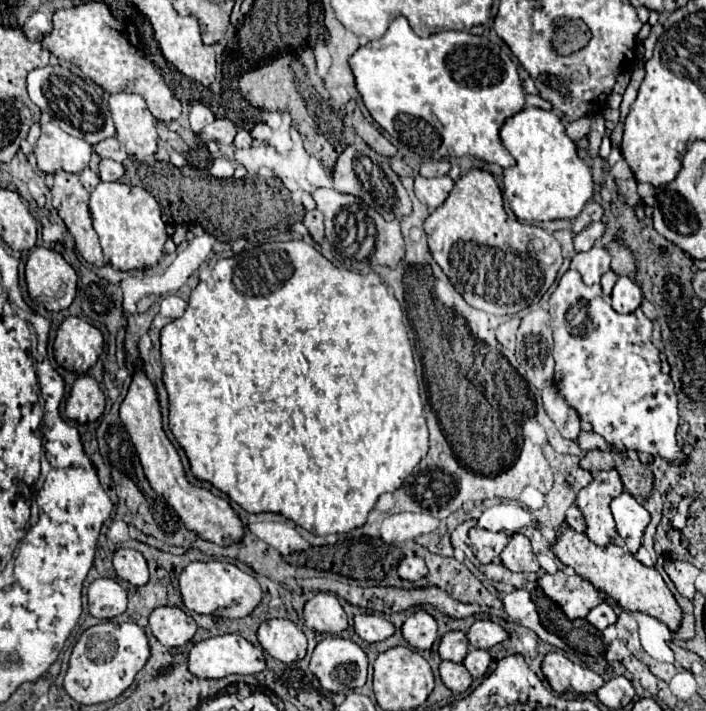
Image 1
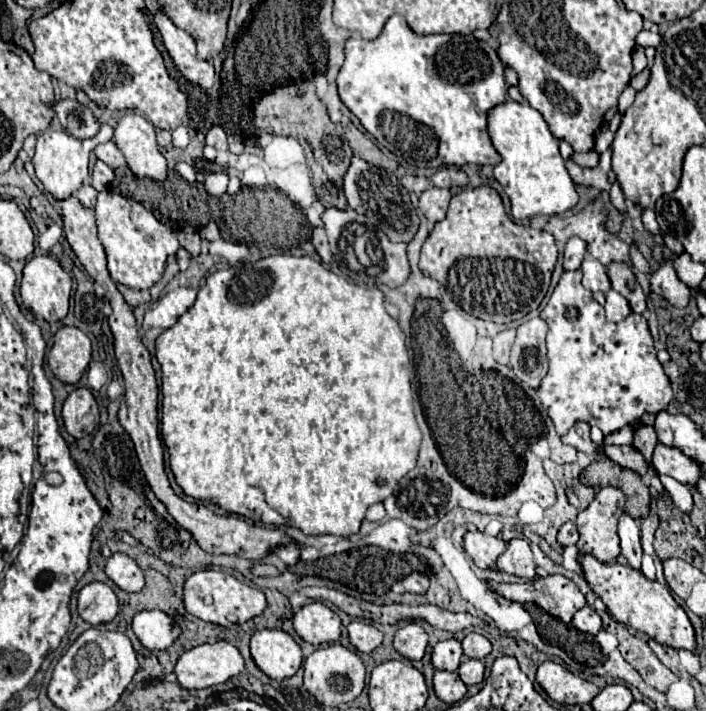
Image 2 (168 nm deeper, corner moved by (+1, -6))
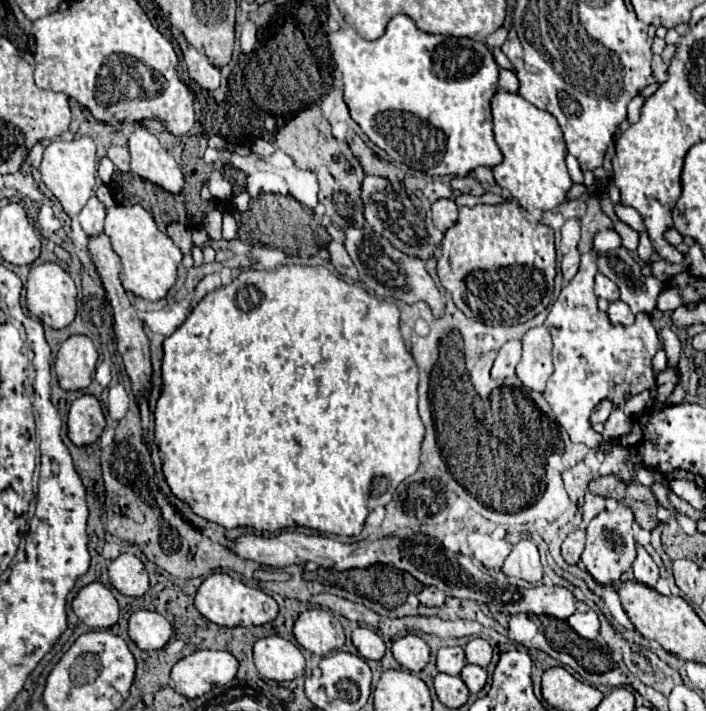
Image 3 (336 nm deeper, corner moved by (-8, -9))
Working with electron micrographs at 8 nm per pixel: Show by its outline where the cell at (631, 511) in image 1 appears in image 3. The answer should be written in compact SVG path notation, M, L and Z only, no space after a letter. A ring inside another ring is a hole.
M637 543L637 557L633 561L633 571L635 571L637 581L641 581L649 587L655 587L655 583L659 579L659 569L657 569L655 561L651 559L651 555L639 543Z

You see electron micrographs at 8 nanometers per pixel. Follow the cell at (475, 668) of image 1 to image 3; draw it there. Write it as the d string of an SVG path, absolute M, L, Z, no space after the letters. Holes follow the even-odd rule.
M467 663L463 667L463 671L461 671L461 679L465 681L465 685L469 687L471 693L479 693L487 683L487 671L483 667L479 667L479 665Z

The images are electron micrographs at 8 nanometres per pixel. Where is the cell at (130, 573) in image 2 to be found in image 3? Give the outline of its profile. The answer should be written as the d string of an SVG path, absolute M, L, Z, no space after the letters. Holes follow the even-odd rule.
M119 555L109 565L109 581L111 585L129 597L141 597L149 589L149 575L145 565L135 555Z

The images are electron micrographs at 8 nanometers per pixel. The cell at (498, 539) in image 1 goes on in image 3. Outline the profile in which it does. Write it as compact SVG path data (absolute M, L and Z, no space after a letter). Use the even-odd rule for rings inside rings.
M473 531L469 535L469 547L477 561L481 561L487 569L499 569L505 561L505 557L511 553L511 543L507 541L495 541L489 535L481 535Z

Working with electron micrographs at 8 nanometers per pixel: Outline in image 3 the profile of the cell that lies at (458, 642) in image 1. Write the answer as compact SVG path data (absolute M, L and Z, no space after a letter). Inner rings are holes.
M455 645L455 647L443 647L439 649L437 653L437 669L441 673L447 673L447 675L459 675L461 669L465 667L467 659L465 659L465 651L463 647Z

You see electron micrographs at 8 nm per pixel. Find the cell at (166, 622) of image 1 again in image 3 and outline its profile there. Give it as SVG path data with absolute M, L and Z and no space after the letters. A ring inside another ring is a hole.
M137 611L129 617L129 637L139 649L163 649L175 635L171 621L155 611Z

